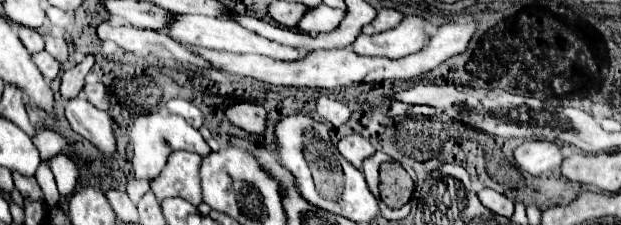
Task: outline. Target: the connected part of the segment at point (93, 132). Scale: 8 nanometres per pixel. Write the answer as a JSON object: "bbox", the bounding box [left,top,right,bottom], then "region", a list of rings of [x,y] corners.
{"bbox":[65,97,115,153],"region":[[[75,97],[67,101],[65,115],[75,133],[89,139],[101,151],[115,153],[115,137],[107,111],[93,107],[87,99]]]}

